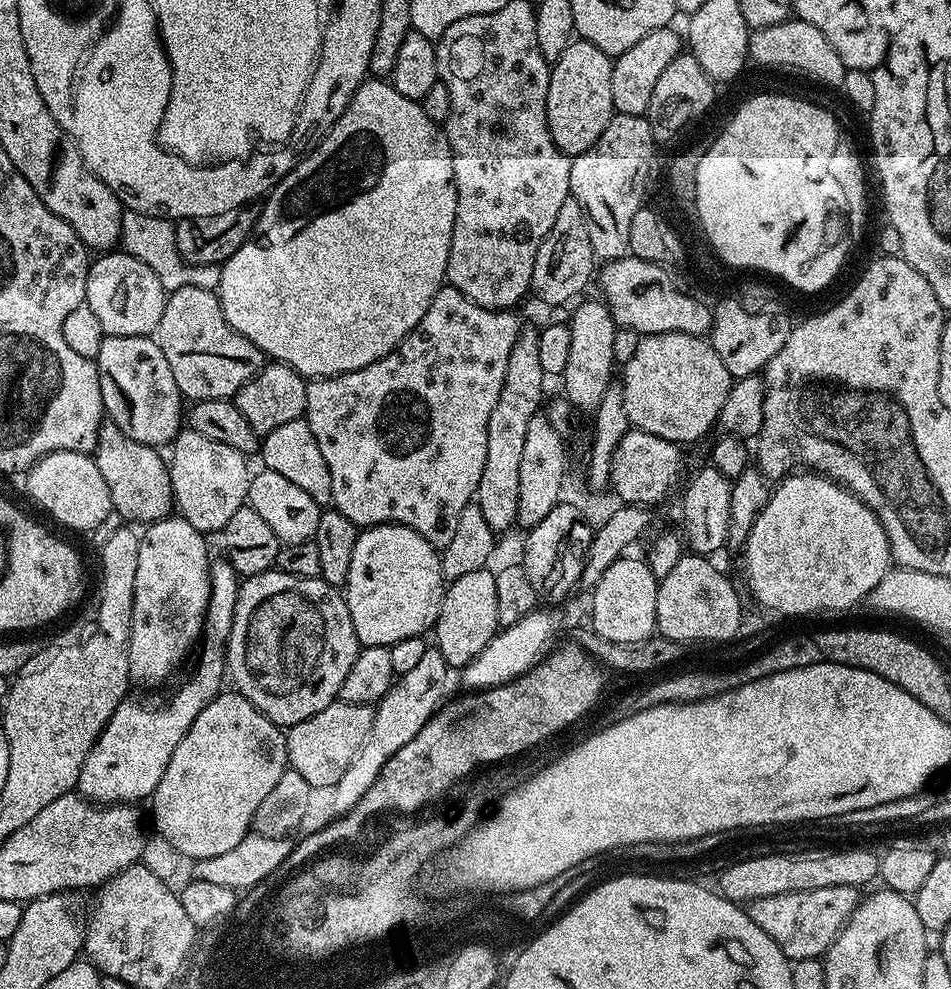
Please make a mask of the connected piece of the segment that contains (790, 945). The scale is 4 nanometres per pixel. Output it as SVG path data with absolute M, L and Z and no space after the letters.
M822 886L822 890L802 890L776 894L770 898L758 898L747 905L748 917L782 950L790 962L815 960L823 957L838 938L846 922L854 914L862 899L860 888L850 886Z

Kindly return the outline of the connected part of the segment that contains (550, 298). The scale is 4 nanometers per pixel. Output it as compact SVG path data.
M569 198L566 202L562 202L562 210L558 210L558 218L554 218L554 226L550 226L550 234L546 234L542 246L538 246L538 258L534 258L531 291L534 296L536 292L537 298L544 304L564 304L567 300L572 299L575 301L581 295L579 292L587 286L588 279L591 276L593 279L594 268L592 272L592 264L594 265L594 257L584 211L582 206L578 206L576 200Z

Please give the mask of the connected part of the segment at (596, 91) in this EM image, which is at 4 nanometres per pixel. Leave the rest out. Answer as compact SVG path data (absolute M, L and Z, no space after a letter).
M576 38L562 50L562 54L551 65L546 90L546 118L550 126L553 142L567 156L577 156L606 130L612 121L614 109L610 98L610 74L613 57L607 56L598 46Z

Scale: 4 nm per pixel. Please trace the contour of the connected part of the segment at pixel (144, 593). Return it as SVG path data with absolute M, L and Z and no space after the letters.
M169 514L164 520L156 520L143 529L138 550L138 578L134 578L134 614L132 615L132 633L130 634L130 677L140 684L160 684L184 659L192 647L197 647L204 631L204 615L208 609L210 598L210 555L208 556L208 544L205 533L195 529L190 522L184 520L180 514Z

